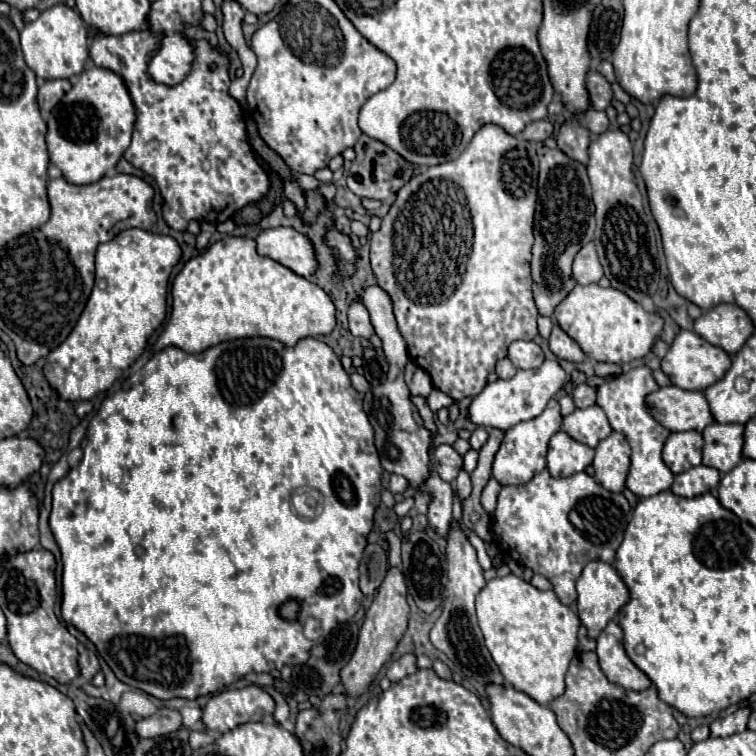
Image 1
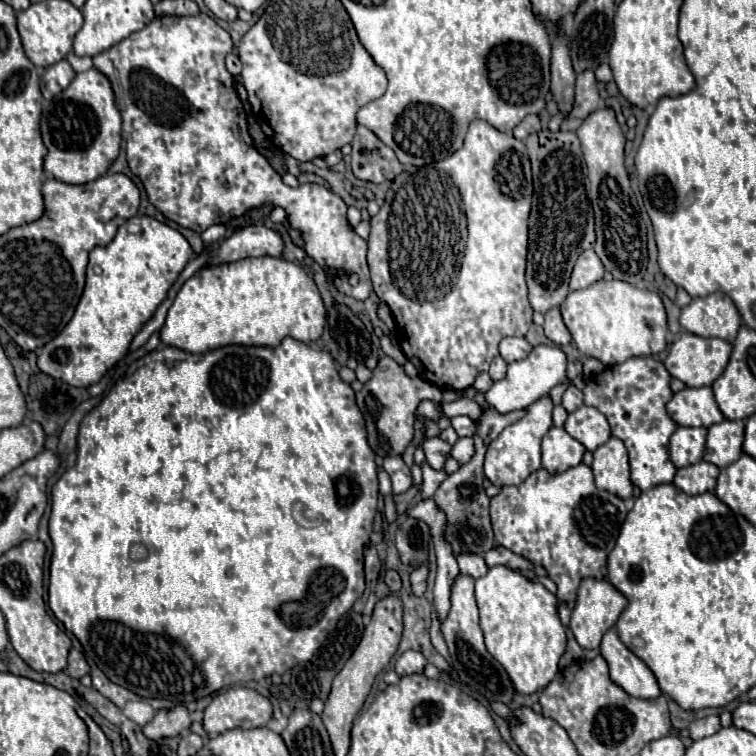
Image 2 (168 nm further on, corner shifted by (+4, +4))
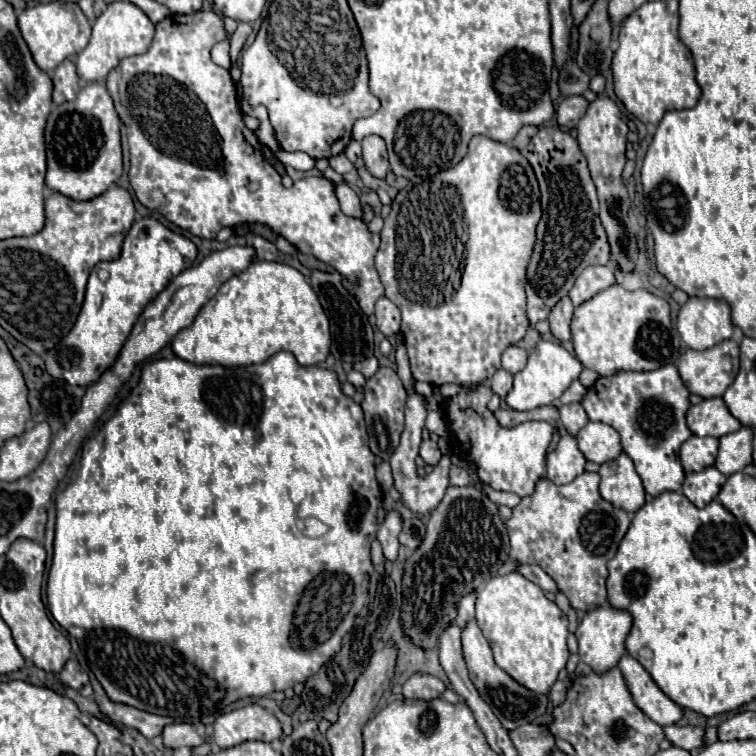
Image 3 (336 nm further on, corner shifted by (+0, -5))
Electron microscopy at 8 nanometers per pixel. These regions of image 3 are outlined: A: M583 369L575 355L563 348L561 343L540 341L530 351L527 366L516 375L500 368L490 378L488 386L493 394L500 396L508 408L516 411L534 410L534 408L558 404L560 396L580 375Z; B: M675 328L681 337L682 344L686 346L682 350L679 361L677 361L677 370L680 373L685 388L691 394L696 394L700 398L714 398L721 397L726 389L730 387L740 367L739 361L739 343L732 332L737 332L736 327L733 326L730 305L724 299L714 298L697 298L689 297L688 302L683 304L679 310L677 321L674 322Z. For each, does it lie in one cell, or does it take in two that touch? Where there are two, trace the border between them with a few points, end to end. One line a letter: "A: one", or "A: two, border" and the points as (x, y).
A: two, border (513, 375), (512, 386), (502, 399)
B: two, border (734, 338), (724, 339), (704, 349), (686, 347)

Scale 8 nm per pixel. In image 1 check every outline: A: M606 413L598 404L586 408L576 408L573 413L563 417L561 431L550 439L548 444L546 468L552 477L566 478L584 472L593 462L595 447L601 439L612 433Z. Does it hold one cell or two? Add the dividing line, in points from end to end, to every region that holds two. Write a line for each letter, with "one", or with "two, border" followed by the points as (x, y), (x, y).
A: two, border (561, 431), (563, 430), (575, 440), (594, 448)

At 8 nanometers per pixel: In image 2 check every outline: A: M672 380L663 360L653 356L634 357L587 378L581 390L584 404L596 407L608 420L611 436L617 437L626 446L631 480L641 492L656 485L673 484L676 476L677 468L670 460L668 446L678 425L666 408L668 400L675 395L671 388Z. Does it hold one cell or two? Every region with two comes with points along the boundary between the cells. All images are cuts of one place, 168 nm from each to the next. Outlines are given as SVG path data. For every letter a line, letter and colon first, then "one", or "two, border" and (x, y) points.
A: one

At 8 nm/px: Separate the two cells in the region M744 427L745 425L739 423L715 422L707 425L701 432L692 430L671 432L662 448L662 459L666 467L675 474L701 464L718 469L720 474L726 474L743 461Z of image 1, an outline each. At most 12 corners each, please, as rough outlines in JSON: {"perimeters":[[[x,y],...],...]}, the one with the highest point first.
{"perimeters":[[[739,423],[701,431],[702,462],[726,474],[743,461]],[[671,432],[662,459],[672,473],[701,465],[701,432]]]}

